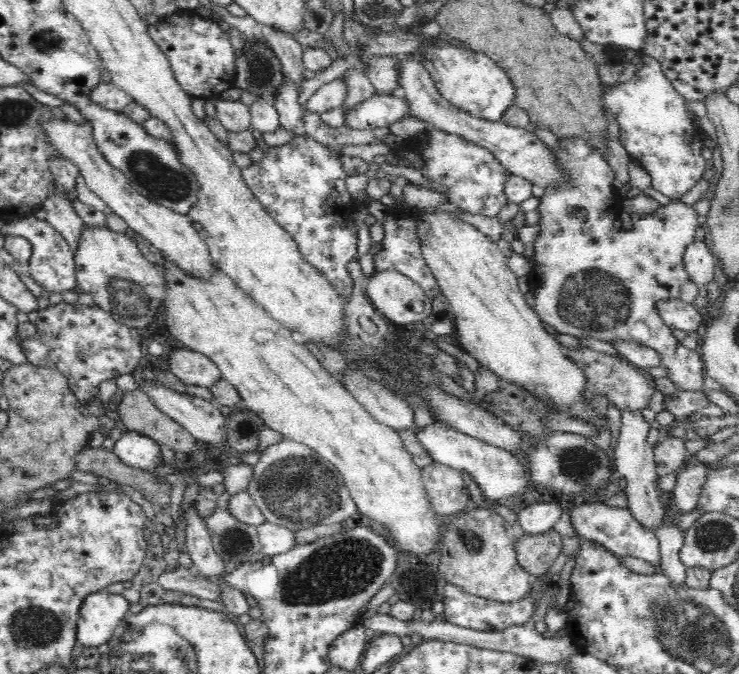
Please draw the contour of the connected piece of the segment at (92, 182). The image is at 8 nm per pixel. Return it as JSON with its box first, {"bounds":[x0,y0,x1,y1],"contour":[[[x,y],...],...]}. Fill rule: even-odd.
{"bounds":[45,119,219,279],"contour":[[[52,119],[45,124],[45,131],[49,141],[61,152],[63,158],[71,160],[79,168],[88,189],[96,193],[116,215],[124,219],[128,227],[148,240],[152,247],[158,249],[166,261],[172,262],[186,275],[200,279],[209,279],[213,272],[219,269],[216,262],[212,261],[210,247],[205,242],[202,232],[187,215],[173,212],[135,192],[122,172],[112,167],[102,157],[94,140],[93,126],[89,120],[83,124],[76,124],[69,119]]]}

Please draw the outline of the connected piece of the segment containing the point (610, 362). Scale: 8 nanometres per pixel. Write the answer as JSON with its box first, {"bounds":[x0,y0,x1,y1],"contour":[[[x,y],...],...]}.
{"bounds":[566,347,654,410],"contour":[[[578,347],[566,350],[567,355],[582,369],[588,381],[585,394],[594,396],[596,393],[606,394],[610,403],[622,410],[641,410],[646,408],[654,387],[648,382],[642,369],[630,364],[624,358],[612,356],[604,352],[592,350],[590,347]]]}

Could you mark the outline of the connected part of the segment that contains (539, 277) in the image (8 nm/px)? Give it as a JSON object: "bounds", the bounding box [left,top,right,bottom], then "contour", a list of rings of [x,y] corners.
{"bounds":[530,138,703,391],"contour":[[[581,138],[564,139],[561,141],[560,150],[555,151],[555,155],[561,164],[563,164],[563,167],[569,170],[572,178],[572,188],[562,188],[562,190],[552,188],[552,190],[545,190],[544,195],[541,197],[542,202],[540,207],[537,209],[540,211],[542,219],[538,225],[539,236],[535,243],[536,256],[534,257],[534,266],[532,267],[532,274],[530,276],[530,284],[533,286],[535,311],[540,315],[540,319],[545,324],[554,327],[558,334],[570,335],[580,340],[582,338],[594,338],[595,340],[602,340],[603,342],[610,342],[612,344],[614,342],[636,342],[654,348],[654,350],[657,350],[661,354],[662,365],[668,368],[670,380],[676,384],[677,388],[680,390],[702,391],[703,360],[701,354],[696,349],[686,348],[686,346],[682,345],[674,337],[672,329],[666,327],[657,308],[660,300],[679,298],[682,285],[688,281],[683,260],[686,250],[695,242],[695,233],[697,230],[697,215],[695,214],[695,210],[692,209],[692,206],[671,200],[668,206],[659,206],[654,213],[641,216],[641,219],[634,224],[632,230],[628,230],[628,232],[614,230],[614,222],[617,218],[616,205],[619,200],[617,196],[618,189],[612,185],[615,179],[614,172],[610,165],[608,165],[608,161],[604,159],[604,155],[594,149],[594,147],[590,147],[586,143],[586,140],[582,140]]]}

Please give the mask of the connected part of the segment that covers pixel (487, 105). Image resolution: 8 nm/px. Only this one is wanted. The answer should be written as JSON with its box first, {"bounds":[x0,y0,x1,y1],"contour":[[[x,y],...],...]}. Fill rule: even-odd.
{"bounds":[421,40,515,122],"contour":[[[443,40],[438,46],[427,48],[424,54],[426,58],[421,63],[430,73],[440,94],[456,108],[496,122],[513,104],[515,90],[512,80],[487,54],[472,49],[458,49]]]}

